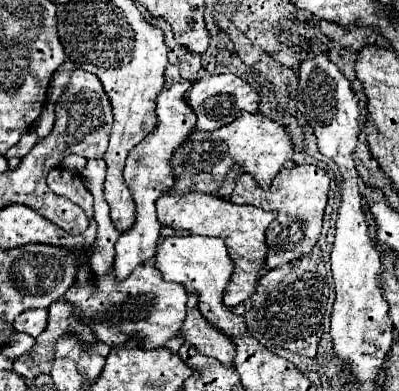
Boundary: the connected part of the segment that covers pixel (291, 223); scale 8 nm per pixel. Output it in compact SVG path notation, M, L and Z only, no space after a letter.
M291 166L283 168L275 178L269 190L261 190L253 178L247 174L241 174L235 180L235 188L231 194L233 204L249 204L263 210L277 210L277 218L271 222L267 232L267 258L265 268L273 270L281 264L293 262L303 258L313 250L313 246L319 240L321 226L323 226L323 212L327 204L327 192L329 192L329 176L317 168L317 166Z

